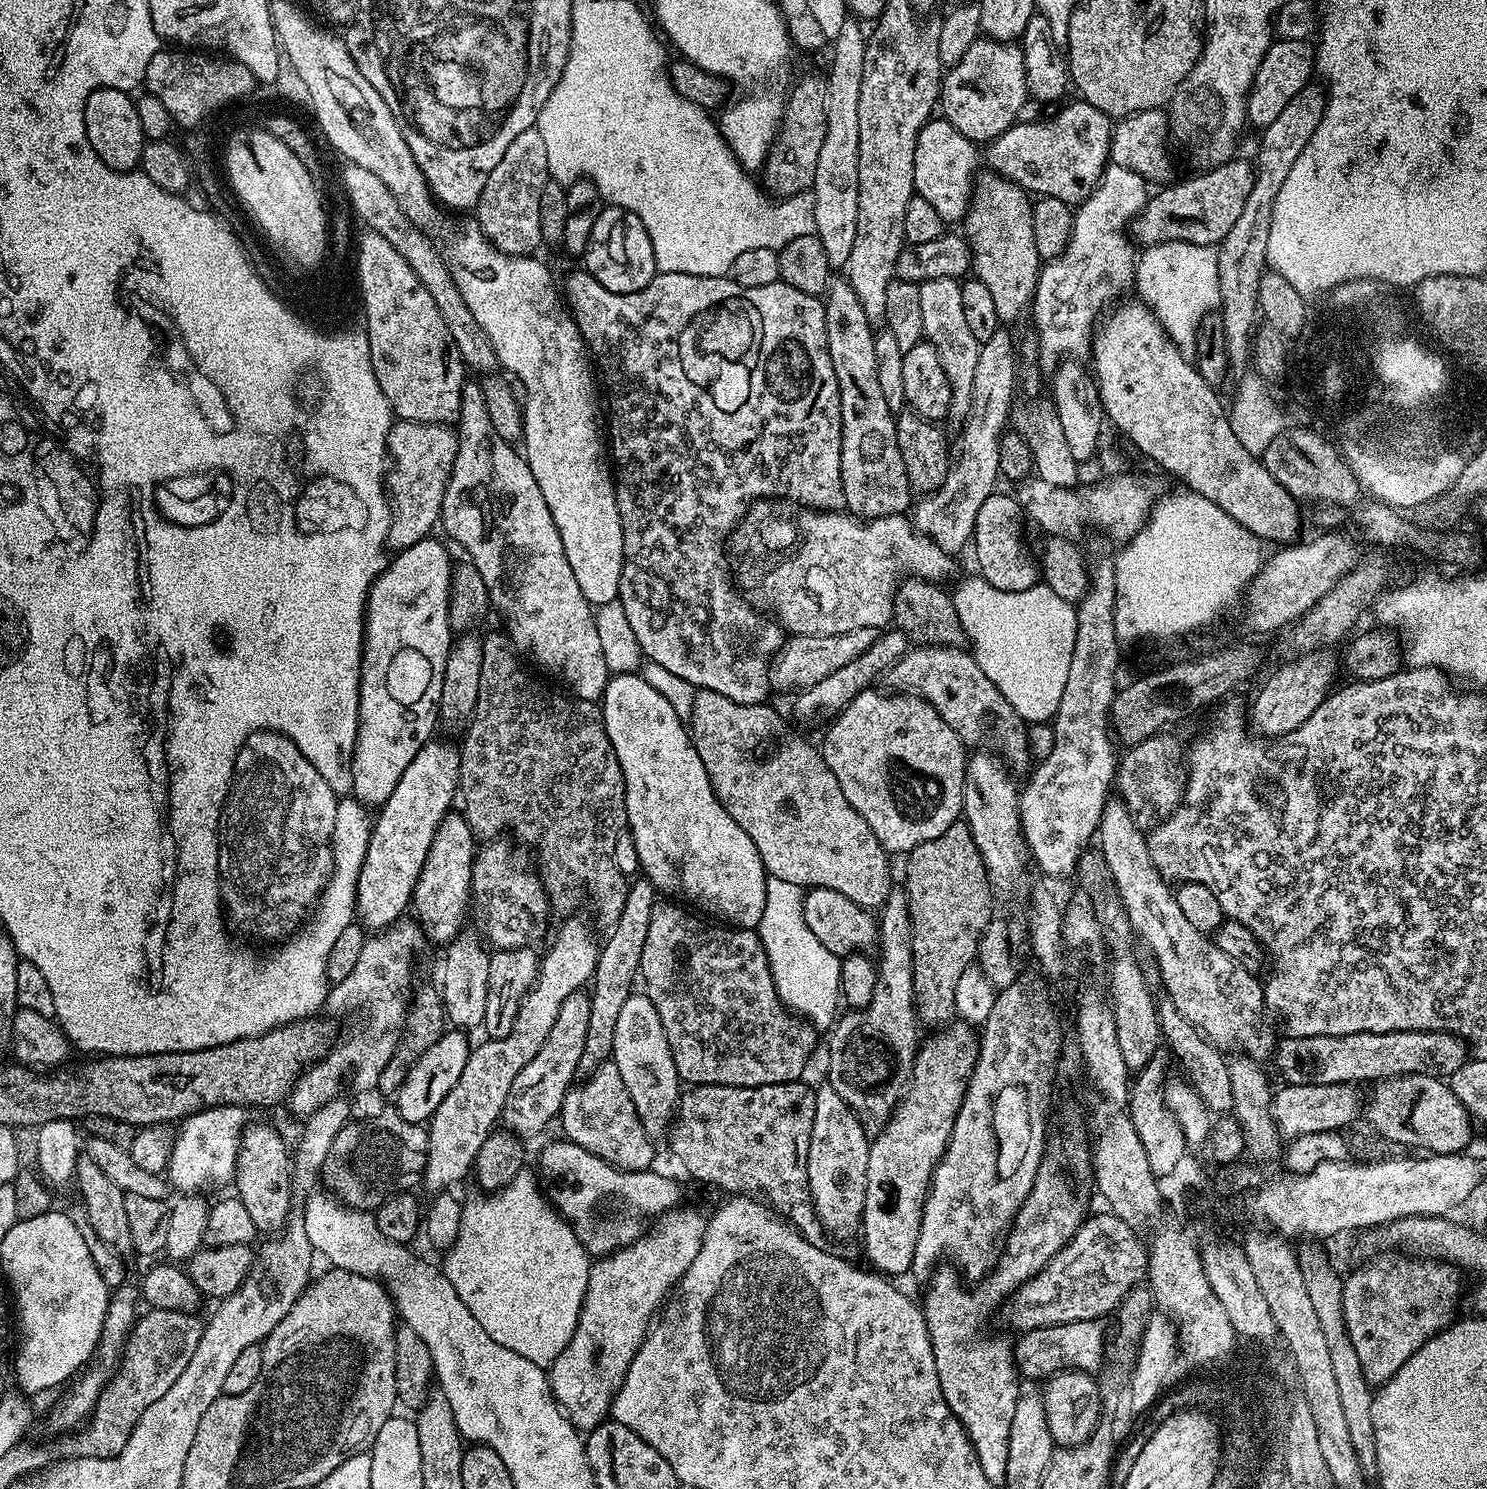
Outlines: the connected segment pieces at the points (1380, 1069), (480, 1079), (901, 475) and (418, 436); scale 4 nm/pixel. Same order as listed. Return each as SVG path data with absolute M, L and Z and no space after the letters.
M1387 1032L1346 1034L1345 1036L1288 1036L1279 1041L1274 1052L1281 1081L1289 1084L1356 1084L1360 1080L1379 1082L1389 1076L1439 1076L1449 1078L1469 1059L1470 1048L1461 1037L1451 1032Z
M568 920L560 928L560 933L556 936L556 941L548 948L548 953L543 953L540 962L540 975L536 977L536 983L532 989L524 995L524 1001L520 1004L520 1009L516 1015L516 1021L512 1027L512 1032L506 1034L506 1038L485 1039L485 1044L480 1044L471 1049L468 1053L466 1070L462 1070L462 1078L454 1082L450 1094L442 1098L438 1110L434 1110L432 1119L427 1121L428 1129L428 1157L424 1163L422 1173L422 1184L428 1194L439 1194L451 1189L451 1184L456 1184L464 1175L473 1171L478 1150L482 1150L482 1142L491 1136L497 1127L498 1121L503 1117L506 1098L510 1094L510 1086L514 1086L514 1078L522 1074L522 1066L542 1050L546 1038L550 1034L550 1029L554 1026L554 1021L558 1018L558 1010L562 1010L562 1002L570 998L570 994L581 991L585 987L584 983L591 981L596 975L596 963L600 957L601 945L596 944L596 940L584 929L584 924L580 920Z
M833 275L828 281L823 302L828 353L840 391L844 508L864 522L907 513L913 507L914 493L908 485L906 466L902 466L902 453L898 451L896 416L886 406L886 397L878 383L874 326L866 318L858 294L854 294L843 275Z
M397 419L388 432L388 459L386 491L398 513L394 535L390 544L393 549L409 548L414 542L429 539L432 527L437 527L442 498L454 470L454 458L458 454L458 436L448 424L423 424L413 420Z

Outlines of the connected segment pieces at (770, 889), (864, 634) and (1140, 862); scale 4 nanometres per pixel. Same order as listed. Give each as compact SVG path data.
M768 876L766 882L766 908L759 926L760 941L766 950L774 986L780 1001L795 1015L805 1019L817 1030L831 1029L837 1019L836 1007L842 1004L840 990L840 961L806 926L804 917L805 889L794 882Z
M863 628L850 630L846 634L826 634L825 636L792 636L785 639L784 644L768 665L768 682L773 693L792 692L799 694L810 690L810 686L822 682L822 678L830 678L834 670L846 666L846 662L854 662L858 654L862 654L876 641L877 629Z
M1109 798L1102 810L1098 842L1099 853L1102 854L1107 875L1120 896L1121 904L1130 918L1130 926L1141 941L1148 943L1152 956L1156 959L1156 968L1160 971L1160 980L1172 999L1174 1012L1190 1023L1211 1044L1220 1050L1236 1048L1237 1053L1252 1057L1257 1062L1271 1057L1274 1052L1274 1040L1268 1036L1260 1036L1260 1010L1264 1004L1264 989L1261 981L1253 973L1236 964L1232 958L1218 950L1215 939L1209 938L1202 930L1198 930L1182 915L1178 907L1175 891L1166 883L1160 871L1154 866L1154 858L1150 858L1148 837L1133 819L1127 805L1120 798Z

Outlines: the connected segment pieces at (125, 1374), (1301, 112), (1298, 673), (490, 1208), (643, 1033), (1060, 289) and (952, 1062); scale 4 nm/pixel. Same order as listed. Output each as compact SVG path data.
M154 1308L144 1313L132 1326L128 1342L124 1345L124 1355L112 1374L112 1379L102 1390L91 1416L79 1429L72 1452L86 1458L110 1458L116 1456L126 1446L142 1410L158 1402L174 1382L178 1374L186 1370L186 1362L194 1358L198 1342L202 1342L205 1321L199 1320L196 1312L179 1312L169 1308Z
M1309 83L1304 86L1274 118L1274 122L1261 131L1258 154L1254 156L1256 176L1242 212L1230 233L1220 241L1216 258L1216 291L1220 295L1219 309L1222 310L1220 329L1226 346L1229 373L1240 377L1247 371L1254 318L1258 316L1258 286L1267 263L1270 222L1273 220L1273 202L1283 182L1293 169L1294 162L1313 137L1314 130L1321 124L1327 104L1327 93L1321 85Z
M1317 650L1297 655L1297 660L1282 665L1257 690L1256 697L1252 700L1252 712L1250 708L1250 724L1261 732L1257 732L1261 737L1275 738L1298 730L1298 726L1302 726L1302 722L1306 722L1306 718L1310 718L1310 714L1322 706L1337 683L1330 653L1332 652L1328 650Z
M528 1170L520 1172L506 1187L499 1188L497 1192L480 1194L477 1200L467 1201L464 1204L462 1222L458 1226L458 1238L454 1242L454 1246L447 1249L445 1256L448 1257L442 1261L442 1267L446 1278L450 1278L450 1286L454 1286L454 1290L458 1290L458 1298L462 1298L462 1302L466 1302L466 1306L470 1306L470 1314L474 1314L474 1318L478 1318L482 1330L486 1330L486 1334L490 1334L490 1338L494 1338L494 1342L498 1342L498 1346L506 1346L506 1350L514 1350L514 1354L522 1354L522 1358L530 1358L530 1362L534 1362L539 1368L547 1369L558 1358L558 1354L562 1354L562 1350L566 1350L566 1346L578 1326L592 1264L588 1251L582 1246L582 1242L578 1242L572 1227L552 1207L551 1200L542 1191L539 1179L533 1173L531 1176L530 1172Z
M633 994L626 998L626 1003L618 1013L610 1060L618 1066L618 1074L622 1074L626 1090L630 1090L640 1125L653 1142L663 1141L673 1127L682 1095L682 1081L674 1066L674 1054L670 1050L662 1018L656 1004L647 994Z
M1109 163L1096 189L1075 209L1068 244L1061 256L1041 267L1030 305L1042 359L1056 362L1061 358L1087 357L1098 324L1096 311L1111 296L1135 285L1138 252L1126 229L1148 203L1147 187L1144 177L1134 174L1134 170Z
M956 1022L937 1032L940 1033L928 1041L925 1039L917 1048L911 1084L888 1124L868 1146L862 1221L864 1252L873 1264L869 1265L888 1278L897 1278L903 1272L911 1273L924 1200L932 1185L934 1170L952 1137L954 1122L968 1089L968 1079L980 1057L981 1037L973 1025Z

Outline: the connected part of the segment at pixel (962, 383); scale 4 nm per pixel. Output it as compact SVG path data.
M934 278L920 285L923 339L932 344L934 350L938 350L942 370L952 387L952 404L948 407L948 416L956 419L956 422L963 422L972 409L972 387L982 343L974 338L974 333L967 326L960 285L960 280L950 278Z

